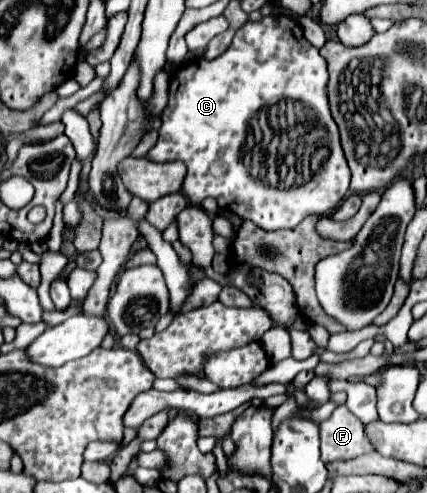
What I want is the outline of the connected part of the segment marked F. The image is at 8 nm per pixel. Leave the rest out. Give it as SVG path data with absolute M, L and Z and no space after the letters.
M334 410L320 426L324 462L348 460L372 452L372 444L364 438L364 424L350 410Z

